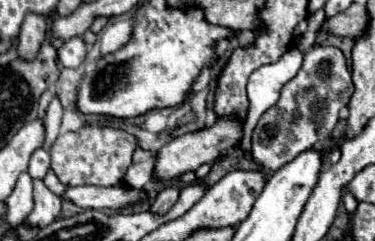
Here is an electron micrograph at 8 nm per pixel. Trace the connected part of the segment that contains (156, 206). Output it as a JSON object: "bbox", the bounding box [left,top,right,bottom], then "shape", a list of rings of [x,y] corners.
{"bbox":[149,188,179,214],"shape":[[[165,188],[165,190],[155,198],[155,202],[151,204],[149,212],[151,212],[151,214],[165,214],[165,212],[171,210],[171,206],[177,202],[177,198],[179,198],[179,192],[177,192],[175,188]]]}

